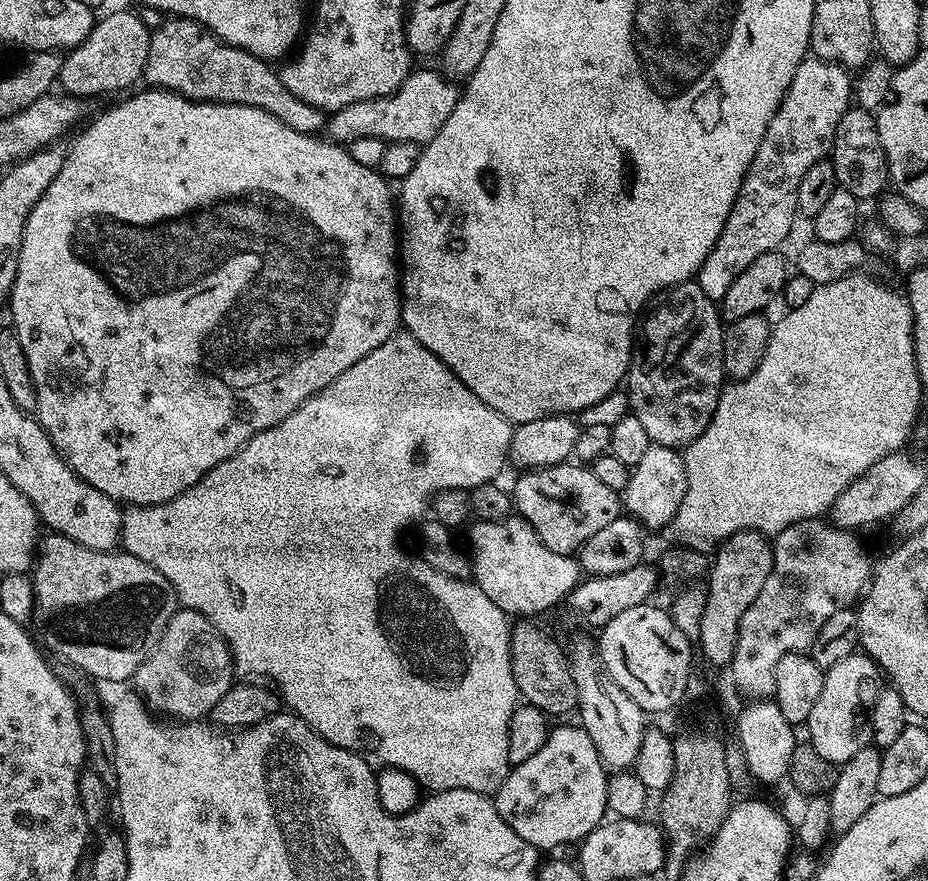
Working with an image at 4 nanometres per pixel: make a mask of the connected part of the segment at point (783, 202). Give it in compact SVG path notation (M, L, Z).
M806 58L794 70L794 78L788 87L788 93L780 108L770 120L770 126L754 154L754 162L750 162L746 178L742 182L742 190L738 190L738 198L730 210L730 218L726 218L726 226L722 226L722 234L710 250L706 262L698 273L700 289L714 301L721 301L730 290L734 278L767 252L775 252L781 247L780 243L792 232L792 223L798 220L796 207L798 206L798 186L806 175L806 170L820 160L825 159L832 151L834 134L838 130L838 122L842 114L846 114L854 100L854 80L849 69L840 64L828 64L825 60Z

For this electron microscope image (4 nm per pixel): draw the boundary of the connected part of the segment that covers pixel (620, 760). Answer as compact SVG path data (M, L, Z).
M588 636L578 637L572 645L567 645L566 655L578 690L579 727L590 734L590 742L594 742L600 761L605 766L612 770L631 769L643 745L645 712L640 709L638 702L634 702L634 698L630 698L630 694L626 694L626 690L622 690L622 686L618 686L618 682L614 682L614 678L610 678L600 661L598 644L593 637L592 640Z

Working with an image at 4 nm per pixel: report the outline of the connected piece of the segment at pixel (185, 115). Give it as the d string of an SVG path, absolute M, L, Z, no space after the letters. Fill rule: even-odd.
M149 87L149 88L148 88L148 89L147 89L147 91L148 91L148 92L140 92L140 93L138 93L138 94L137 94L137 96L132 96L132 97L130 97L130 98L129 98L129 100L124 100L124 101L122 101L122 102L121 102L121 104L116 104L116 105L114 105L114 106L113 106L113 108L110 108L110 109L108 109L108 110L107 110L107 111L106 111L106 112L104 112L104 113L102 113L102 114L101 114L101 116L100 116L100 117L98 117L98 118L97 118L97 120L96 120L96 121L94 121L94 122L93 122L93 124L92 124L92 125L90 125L90 126L89 126L89 128L88 128L88 129L86 129L86 130L85 130L85 132L84 132L84 133L82 133L82 134L81 134L81 136L80 136L80 137L78 137L78 138L77 138L77 140L76 140L76 141L74 141L74 142L73 142L73 144L72 144L72 148L71 148L71 144L70 144L70 147L69 147L69 148L68 148L68 149L67 149L67 152L66 152L66 159L65 159L65 162L64 162L64 165L63 165L63 166L62 166L62 170L58 170L58 178L54 178L54 182L50 182L50 186L46 186L46 194L42 194L42 198L38 198L38 202L37 202L37 203L36 203L36 205L35 205L35 206L34 206L34 210L30 210L30 218L29 218L29 219L28 219L28 221L27 221L27 222L26 222L26 230L25 230L25 231L24 231L24 233L23 233L23 234L22 234L22 250L21 250L21 251L20 251L20 257L19 257L19 258L18 258L18 274L17 274L17 275L16 275L16 277L15 277L15 278L14 278L14 286L13 286L13 287L12 287L12 294L11 294L11 297L10 297L10 305L11 305L11 304L12 304L12 324L10 324L10 328L11 328L11 331L13 331L13 332L15 332L15 333L16 333L16 337L17 337L17 338L18 338L18 342L22 342L22 354L26 354L26 366L27 366L27 367L28 367L28 369L29 369L29 370L30 370L30 378L34 378L34 390L38 390L38 402L37 402L37 403L36 403L36 410L35 410L35 415L36 415L36 416L37 416L37 417L38 417L38 419L39 419L39 421L40 421L40 425L41 425L41 426L43 426L43 428L44 428L44 429L45 429L45 430L46 430L46 434L47 434L47 435L48 435L48 436L49 436L49 437L50 437L50 438L51 438L51 439L52 439L52 441L53 441L53 442L54 442L54 446L55 446L55 447L56 447L56 448L57 448L57 449L58 449L58 451L60 451L60 455L61 455L61 456L63 456L63 457L64 457L64 459L65 459L65 460L67 460L67 462L68 462L68 465L70 465L70 466L71 466L71 467L72 467L72 468L73 468L73 470L74 470L74 471L75 471L75 472L77 472L77 473L78 473L78 474L79 474L79 475L80 475L80 477L81 477L81 478L82 478L82 479L83 479L83 480L85 480L85 482L87 482L87 484L89 484L89 485L90 485L90 486L94 486L94 490L102 490L102 494L106 494L106 495L107 495L107 496L108 496L108 497L110 497L110 499L111 499L111 500L115 500L115 501L117 501L117 502L119 502L119 503L120 503L120 504L121 504L121 505L124 505L124 506L143 506L143 505L145 505L145 504L161 504L161 503L162 503L162 502L170 502L170 501L171 501L171 500L173 500L173 499L174 499L174 498L178 498L178 494L182 494L182 493L183 493L183 492L185 492L185 491L186 491L186 490L190 490L190 486L194 486L194 485L195 485L195 484L197 484L197 482L198 482L198 481L199 481L199 480L200 480L200 479L202 479L202 477L203 477L203 476L204 476L204 475L206 475L206 473L207 473L207 472L209 472L209 471L210 471L210 470L214 470L214 466L218 466L218 465L219 465L219 464L221 464L221 463L222 463L222 462L226 462L226 461L227 461L227 460L228 460L228 459L230 459L230 457L232 457L232 455L233 455L233 454L235 454L235 453L236 453L236 452L239 452L239 451L240 451L240 449L241 449L241 448L243 448L243 447L244 447L244 443L246 443L246 441L247 441L247 440L249 440L249 439L250 439L250 438L254 438L254 434L258 434L258 433L259 433L259 432L261 432L261 431L262 431L262 430L270 430L270 426L274 426L274 425L275 425L275 424L277 424L277 423L278 423L278 422L282 422L282 421L283 421L283 420L285 420L285 418L287 418L287 416L289 416L289 415L290 415L290 414L294 414L294 410L298 410L298 406L302 406L302 402L306 402L306 401L307 401L307 400L309 400L309 399L310 399L310 398L311 398L311 397L312 397L312 396L313 396L313 395L314 395L314 394L318 394L318 393L319 393L319 392L321 392L321 390L322 390L322 389L323 389L323 388L325 388L325 387L326 387L326 386L330 386L330 382L334 382L334 381L335 381L335 380L336 380L336 379L337 379L337 378L338 378L338 374L346 374L346 370L350 370L350 366L354 366L354 362L358 362L358 361L359 361L359 360L361 360L361 359L362 359L362 358L366 358L366 354L370 354L370 350L378 350L378 346L382 346L382 342L386 342L386 341L387 341L387 340L388 340L388 339L389 339L389 338L390 338L390 337L392 337L392 336L394 336L394 335L396 335L396 333L397 333L397 331L398 331L398 329L399 329L399 328L400 328L400 327L401 327L401 324L402 324L402 321L401 321L401 318L400 318L400 305L401 305L401 303L402 303L402 272L401 272L401 269L400 269L400 268L399 268L399 267L398 267L398 260L397 260L397 256L398 256L398 212L397 212L397 209L396 209L396 208L395 208L395 207L394 207L394 192L393 192L393 189L392 189L392 192L391 192L391 190L390 190L390 189L388 189L388 187L390 187L390 184L389 184L389 181L388 181L388 180L387 180L387 179L385 179L385 177L384 177L384 176L383 176L383 175L381 175L381 173L380 173L380 172L379 172L379 171L377 171L377 169L374 169L374 168L371 168L371 167L370 167L370 166L362 166L362 162L354 162L354 158L353 158L353 157L352 157L352 153L351 153L351 151L349 151L349 149L348 149L348 148L347 148L347 147L345 147L345 145L342 145L342 144L337 144L337 143L335 143L335 142L333 142L333 141L331 141L331 140L329 140L329 139L327 139L327 138L321 138L321 140L316 140L316 139L320 139L320 138L317 138L317 137L316 137L316 136L315 136L315 135L312 135L312 134L309 134L309 133L307 133L307 132L299 132L299 131L298 131L298 130L290 130L290 126L286 126L286 122L282 122L282 121L281 121L281 120L279 120L279 119L278 119L278 118L274 118L274 114L270 114L270 113L269 113L269 112L266 112L266 111L264 111L264 110L258 110L258 109L257 109L257 108L254 108L254 107L252 107L252 106L242 106L242 105L241 105L241 104L211 104L211 103L210 103L210 102L206 102L206 101L205 101L205 100L188 100L188 99L186 99L186 98L185 98L185 97L184 97L184 96L180 96L180 95L178 95L178 93L177 93L177 92L167 92L167 90L166 90L166 89L164 89L164 88L154 88L154 87Z

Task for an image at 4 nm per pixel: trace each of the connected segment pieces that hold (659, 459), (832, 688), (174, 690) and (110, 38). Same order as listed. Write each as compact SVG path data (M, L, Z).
M650 444L642 459L638 462L629 473L628 484L622 496L622 502L625 511L632 516L633 519L648 530L651 528L669 527L674 514L677 513L678 506L682 504L686 494L686 466L683 453L677 449L664 447L661 444Z
M853 654L834 662L826 669L822 682L822 694L810 710L806 725L807 739L826 758L826 762L842 766L850 762L870 740L868 714L872 711L882 687L882 673L875 660L863 654Z
M186 607L172 615L168 629L152 647L142 666L138 666L134 677L135 691L153 713L180 722L203 721L233 683L234 665L227 640L200 612Z
M112 12L93 23L90 34L76 48L71 49L64 56L62 70L58 81L59 87L67 95L77 98L88 96L104 96L107 92L120 92L131 84L141 83L146 66L146 54L150 50L150 28L147 28L132 12Z

